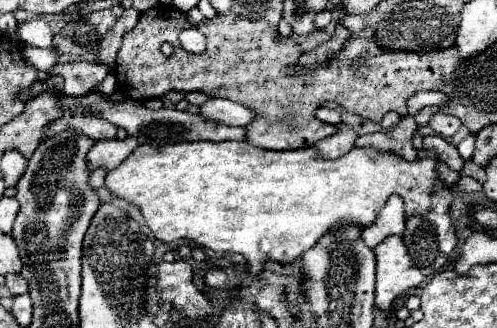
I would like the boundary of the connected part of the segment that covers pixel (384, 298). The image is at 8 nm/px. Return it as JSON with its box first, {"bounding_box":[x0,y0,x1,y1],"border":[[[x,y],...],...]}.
{"bounding_box":[375,236,425,310],"border":[[[401,236],[385,238],[377,248],[377,286],[375,286],[375,306],[379,310],[391,310],[397,296],[405,294],[409,288],[417,288],[425,276],[417,270],[409,258],[409,252]]]}

